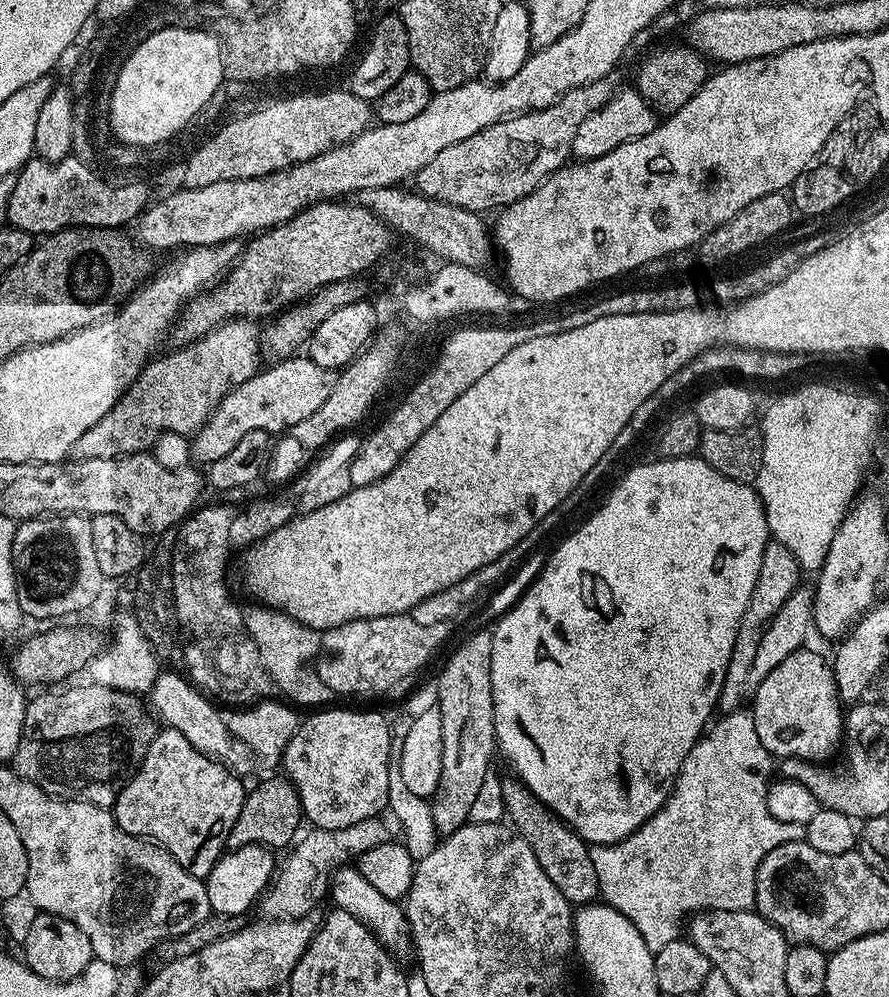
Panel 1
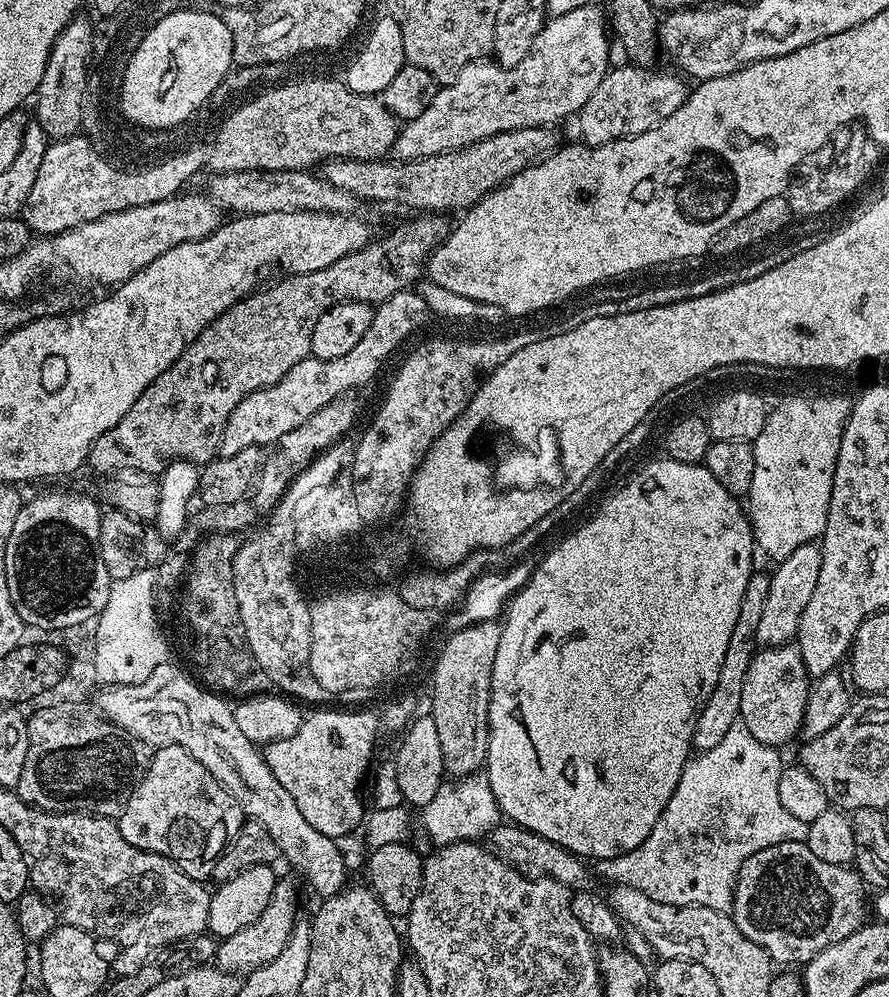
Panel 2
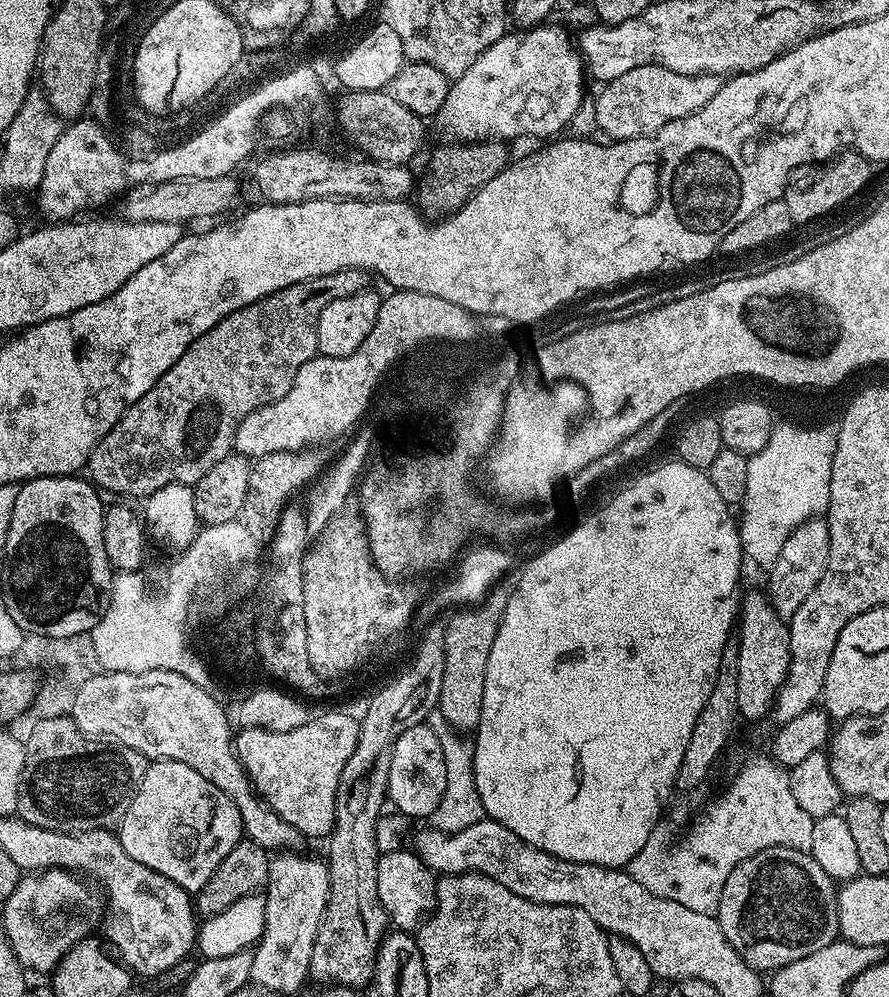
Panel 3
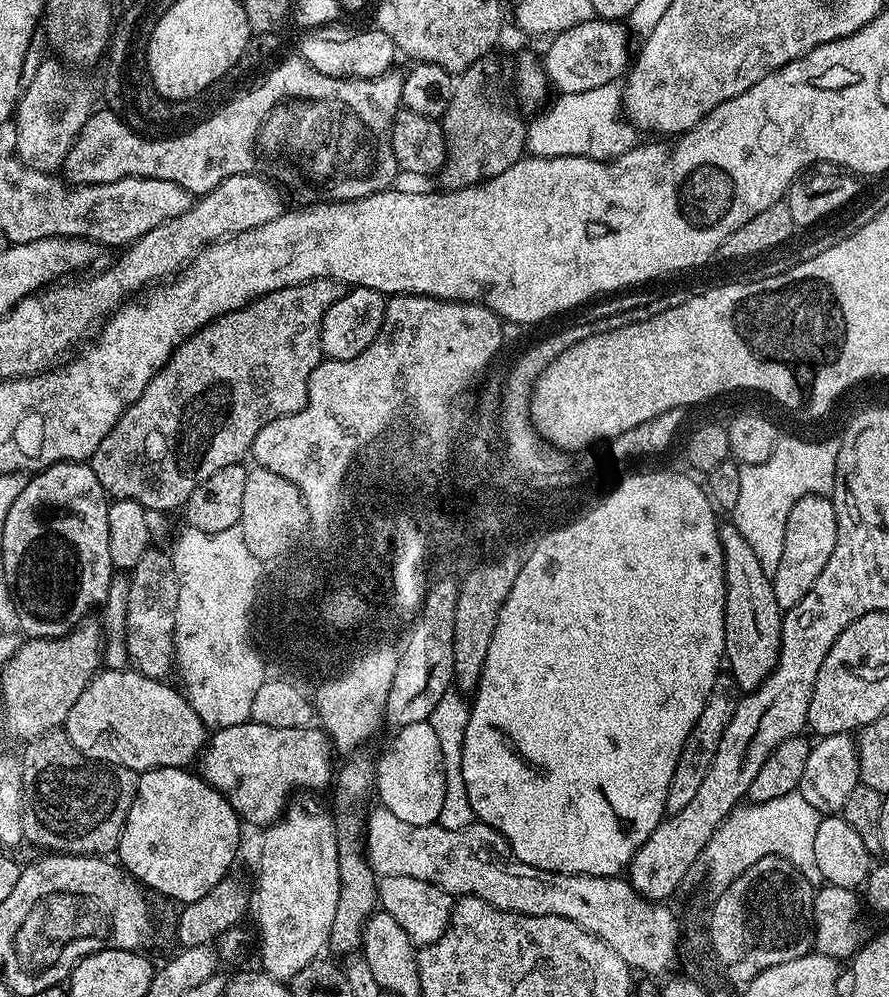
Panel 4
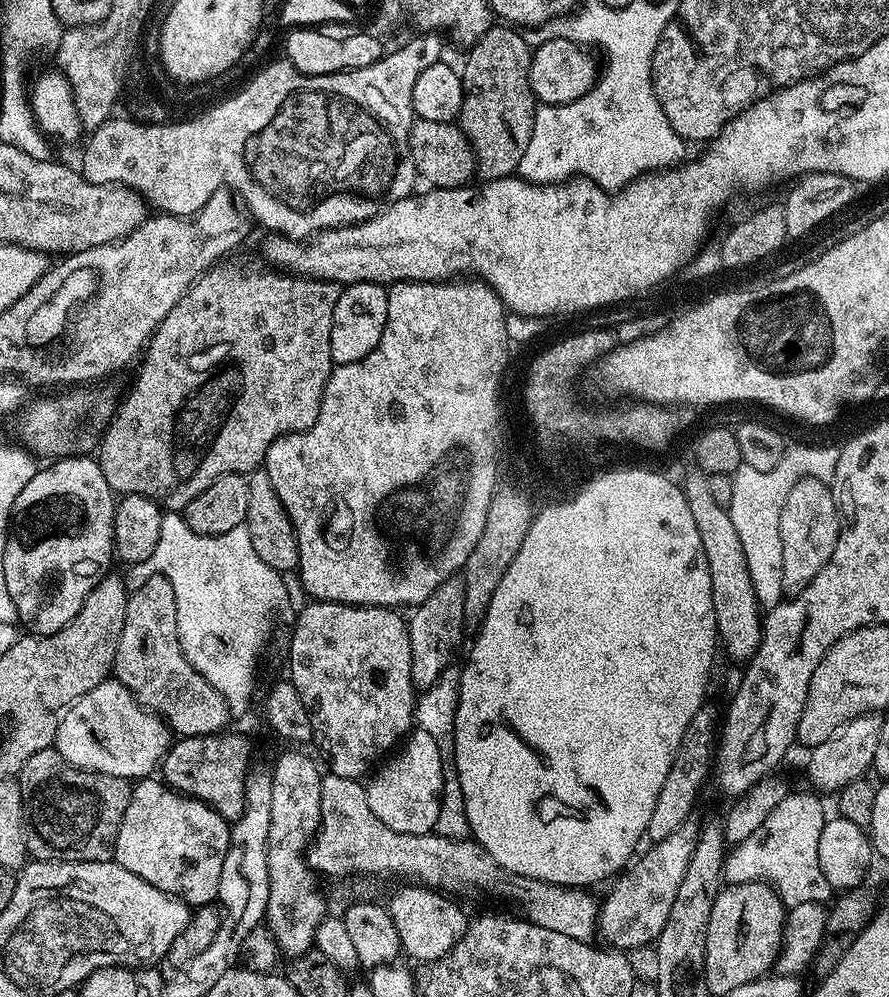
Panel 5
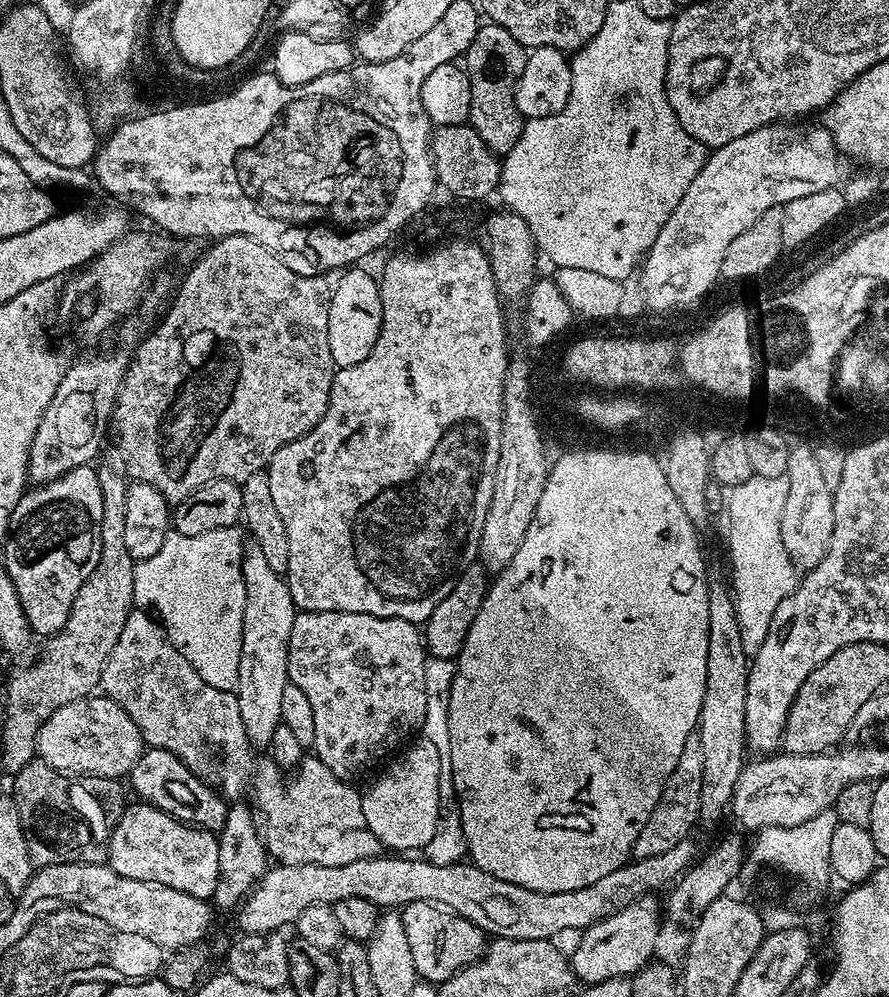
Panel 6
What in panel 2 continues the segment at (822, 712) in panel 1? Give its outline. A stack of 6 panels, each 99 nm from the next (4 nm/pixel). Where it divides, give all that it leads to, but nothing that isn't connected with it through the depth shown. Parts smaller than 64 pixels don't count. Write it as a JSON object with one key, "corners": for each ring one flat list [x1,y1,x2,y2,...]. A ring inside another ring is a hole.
{"corners":[[795,643,779,644,777,648,761,647,746,670,746,682,742,682,740,719,746,730,750,730,758,742,773,746,797,739,804,721,809,687,810,677]]}

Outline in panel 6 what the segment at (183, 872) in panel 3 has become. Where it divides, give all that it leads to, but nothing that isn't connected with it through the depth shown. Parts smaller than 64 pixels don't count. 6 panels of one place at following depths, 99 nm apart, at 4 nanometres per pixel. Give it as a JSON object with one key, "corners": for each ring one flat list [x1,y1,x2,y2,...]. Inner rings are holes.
{"corners":[[143,802,129,803,108,843,108,867,122,878,154,882,182,890,199,900,215,897,218,886,219,839,209,829,176,820,161,808]]}

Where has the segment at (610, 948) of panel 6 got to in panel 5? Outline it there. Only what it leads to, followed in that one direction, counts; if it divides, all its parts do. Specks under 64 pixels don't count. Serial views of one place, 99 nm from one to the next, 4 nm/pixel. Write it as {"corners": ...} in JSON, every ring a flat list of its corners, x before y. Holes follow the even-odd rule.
{"corners":[[692,822,678,826,670,838,655,841,649,852,641,851,631,867,619,873,608,897,598,908,598,936,605,940,605,945,616,950,644,948,660,937,666,918,670,918,670,906,674,906,678,886,686,875,686,866,690,866,697,831,697,825]]}

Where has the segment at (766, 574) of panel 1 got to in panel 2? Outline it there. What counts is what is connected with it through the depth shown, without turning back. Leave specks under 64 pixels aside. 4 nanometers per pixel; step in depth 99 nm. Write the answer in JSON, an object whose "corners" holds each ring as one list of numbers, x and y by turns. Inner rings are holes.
{"corners":[[756,570,753,571,750,582,746,582,746,594,742,594,742,610,738,610,738,622,734,622,734,634,730,634,730,646,726,646,726,658,722,658,714,694,710,694,706,706,702,706,698,714,698,722,694,726,692,746,696,752,705,752,710,750,710,746,722,742,726,730,730,730,730,726,734,726,734,722,740,719,742,682,746,682,746,670,758,648,755,637,756,627,758,618,762,618,762,606,766,606,766,594,770,590,768,579,765,573,763,575,760,570]]}

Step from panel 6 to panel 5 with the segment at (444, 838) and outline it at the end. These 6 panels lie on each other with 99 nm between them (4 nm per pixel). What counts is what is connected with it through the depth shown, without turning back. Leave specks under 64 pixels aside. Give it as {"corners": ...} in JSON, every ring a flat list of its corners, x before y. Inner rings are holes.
{"corners":[[450,666,436,679,434,686,423,689,416,697,415,723,434,742,438,742,438,750,442,754,442,794,440,795,440,809,438,822,434,829,436,835,445,836,451,840,466,840,470,836,470,822,466,818,466,802,462,798,462,786,458,782,458,766,454,762,454,718,458,706,460,693,460,668]]}

